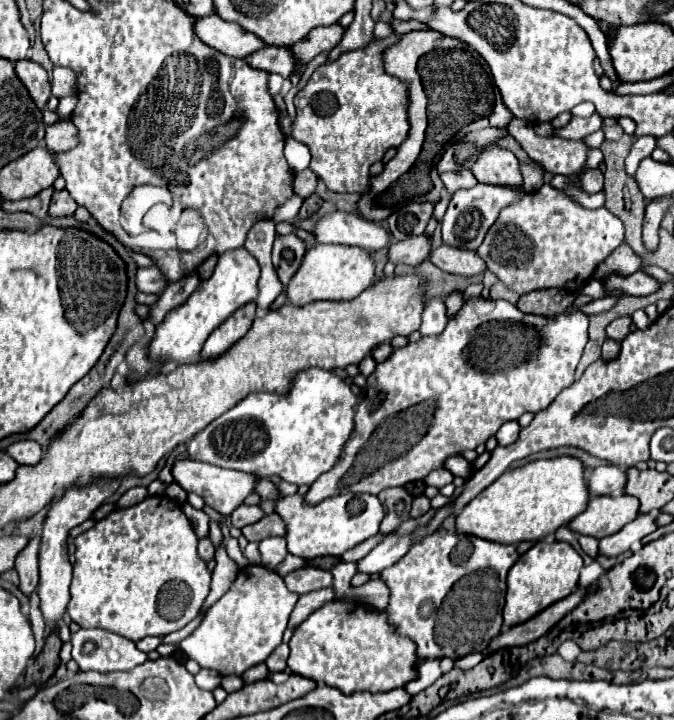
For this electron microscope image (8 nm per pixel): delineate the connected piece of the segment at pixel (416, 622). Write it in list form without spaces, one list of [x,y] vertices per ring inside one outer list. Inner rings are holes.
[[[438,528],[420,542],[412,542],[408,554],[404,554],[394,566],[380,572],[380,580],[384,580],[390,590],[390,600],[384,608],[386,622],[396,630],[396,634],[410,638],[416,644],[418,662],[434,658],[458,660],[470,652],[484,652],[502,630],[506,574],[516,560],[516,546]],[[426,602],[434,606],[430,614],[424,614]]]

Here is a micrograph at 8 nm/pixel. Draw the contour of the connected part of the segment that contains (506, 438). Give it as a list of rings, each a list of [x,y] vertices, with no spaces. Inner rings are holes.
[[[512,420],[512,422],[508,422],[508,424],[504,424],[502,428],[500,428],[500,432],[496,432],[496,438],[498,438],[498,444],[500,446],[508,446],[508,444],[512,444],[512,442],[516,442],[518,440],[518,434],[520,434],[520,424],[516,422],[516,420]]]

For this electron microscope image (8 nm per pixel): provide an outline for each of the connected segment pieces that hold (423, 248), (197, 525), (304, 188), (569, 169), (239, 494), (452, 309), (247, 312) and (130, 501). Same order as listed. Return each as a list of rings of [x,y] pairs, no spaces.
[[[412,236],[402,242],[394,242],[388,250],[388,260],[394,264],[418,266],[430,252],[430,240],[422,236]]]
[[[188,502],[182,504],[182,510],[184,510],[184,514],[188,516],[188,520],[192,522],[192,528],[194,528],[198,540],[202,540],[204,536],[208,536],[208,524],[210,524],[210,518],[208,518],[202,510],[194,510]]]
[[[310,168],[302,170],[300,174],[296,174],[296,180],[294,180],[294,192],[296,192],[298,196],[302,196],[302,198],[312,196],[312,194],[316,192],[316,186],[318,186],[318,176],[316,176]]]
[[[518,118],[508,124],[508,132],[522,144],[534,162],[544,166],[546,172],[570,176],[582,170],[588,160],[590,146],[584,140],[566,140],[560,136],[540,138],[536,136],[532,124]]]
[[[176,460],[172,466],[172,476],[186,492],[194,492],[202,496],[210,508],[226,516],[230,516],[234,508],[244,504],[244,500],[256,490],[256,482],[260,480],[256,474],[248,474],[240,470],[226,470],[226,468],[210,466],[204,462],[192,462],[192,460]]]
[[[453,292],[451,293],[445,301],[447,316],[452,318],[456,312],[462,307],[463,304],[463,293],[462,292]]]
[[[256,302],[244,304],[244,308],[238,308],[216,332],[212,332],[208,344],[204,344],[204,352],[200,354],[202,358],[216,358],[222,352],[226,352],[236,340],[240,340],[248,328],[252,326],[256,318]]]
[[[130,488],[126,494],[122,494],[122,498],[116,502],[116,506],[118,508],[128,508],[128,506],[134,506],[134,504],[142,502],[146,496],[148,496],[146,488]]]

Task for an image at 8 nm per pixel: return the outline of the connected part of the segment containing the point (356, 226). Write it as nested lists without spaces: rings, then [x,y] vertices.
[[[332,212],[324,216],[312,230],[322,244],[358,246],[366,252],[378,252],[390,246],[390,230],[382,224],[368,222],[350,212]]]

